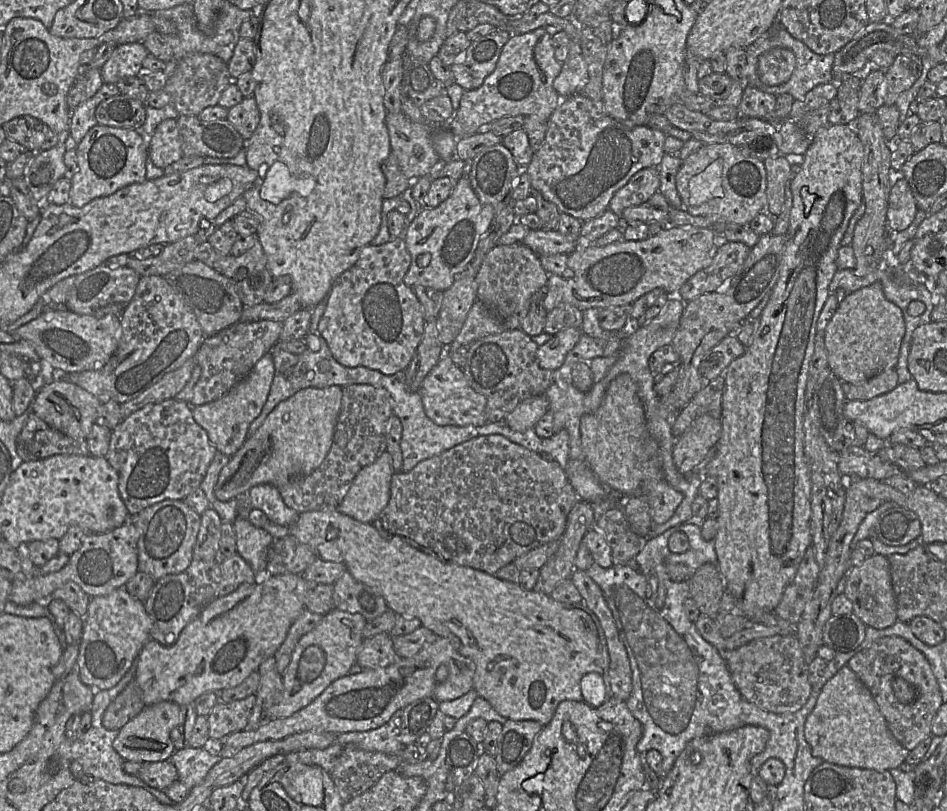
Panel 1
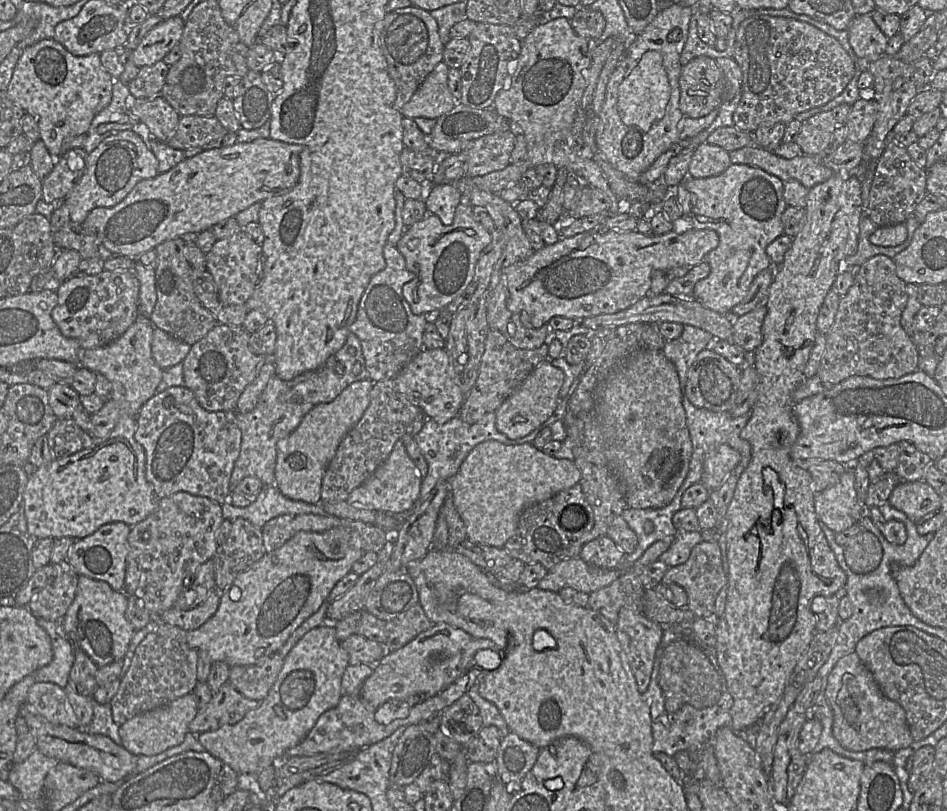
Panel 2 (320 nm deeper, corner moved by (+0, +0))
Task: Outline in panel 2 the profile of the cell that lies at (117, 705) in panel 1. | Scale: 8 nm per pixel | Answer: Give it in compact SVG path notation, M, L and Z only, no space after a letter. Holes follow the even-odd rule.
M160 623L137 646L127 673L110 702L113 721L121 726L133 717L154 710L192 693L197 681L199 652L187 643L187 632Z

